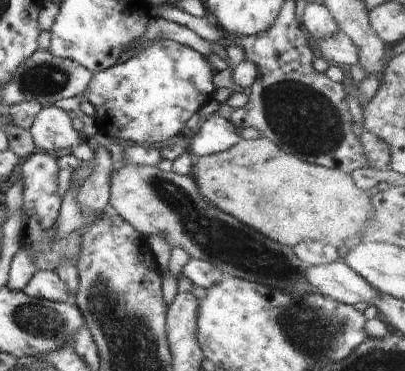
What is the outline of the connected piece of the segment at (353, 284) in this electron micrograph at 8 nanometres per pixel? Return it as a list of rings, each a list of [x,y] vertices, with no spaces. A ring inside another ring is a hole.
[[[341,259],[337,262],[306,266],[304,276],[307,283],[320,294],[350,306],[363,302],[367,306],[374,305],[372,301],[379,294],[366,279]]]

